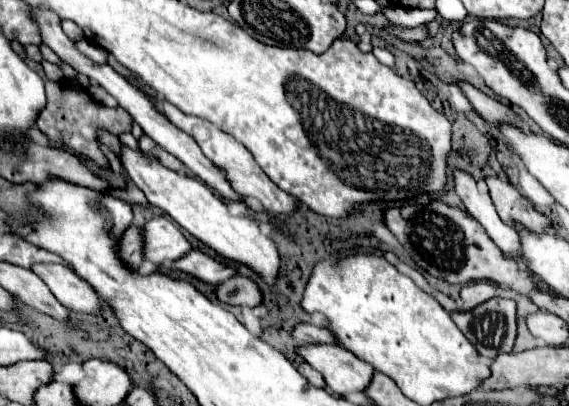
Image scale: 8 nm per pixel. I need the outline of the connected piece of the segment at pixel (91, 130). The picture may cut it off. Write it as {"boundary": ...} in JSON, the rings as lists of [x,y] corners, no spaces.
{"boundary":[[[45,78],[45,90],[47,90],[47,104],[37,116],[37,126],[43,134],[47,134],[51,140],[59,142],[61,146],[77,152],[79,156],[93,160],[101,168],[109,168],[107,158],[97,146],[97,130],[105,128],[113,132],[115,136],[123,132],[131,132],[131,116],[123,108],[107,108],[99,102],[95,102],[87,92],[77,92],[73,88],[67,88],[63,82],[51,82]]]}

